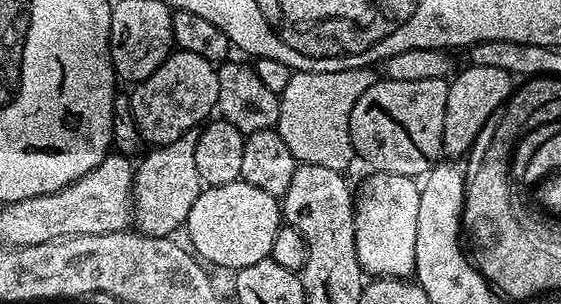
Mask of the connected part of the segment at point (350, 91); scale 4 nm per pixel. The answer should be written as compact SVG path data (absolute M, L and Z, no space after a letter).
M371 67L338 70L336 80L353 80L356 84L324 84L325 73L293 71L286 90L279 93L280 117L276 123L282 142L290 146L290 154L296 161L314 166L326 166L326 170L344 172L347 164L354 160L350 142L350 110L354 102L366 94L369 84L376 83L378 76Z

